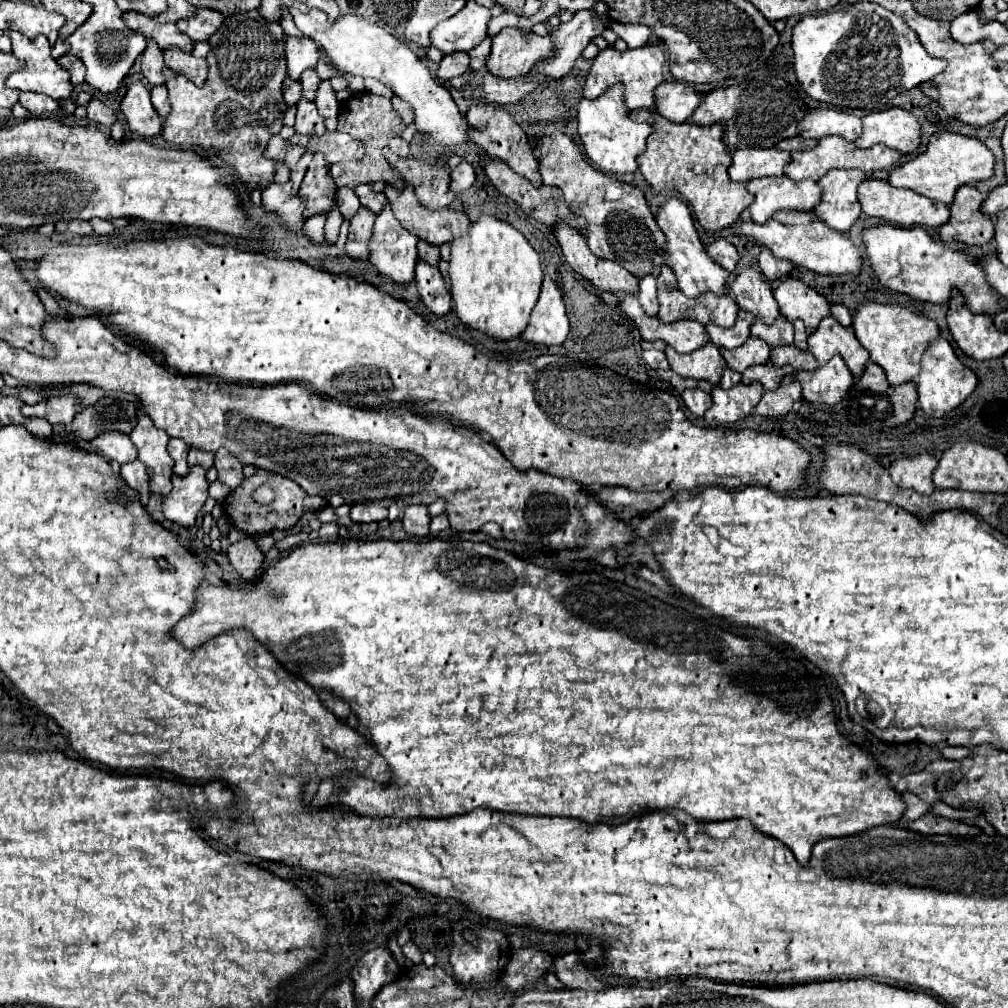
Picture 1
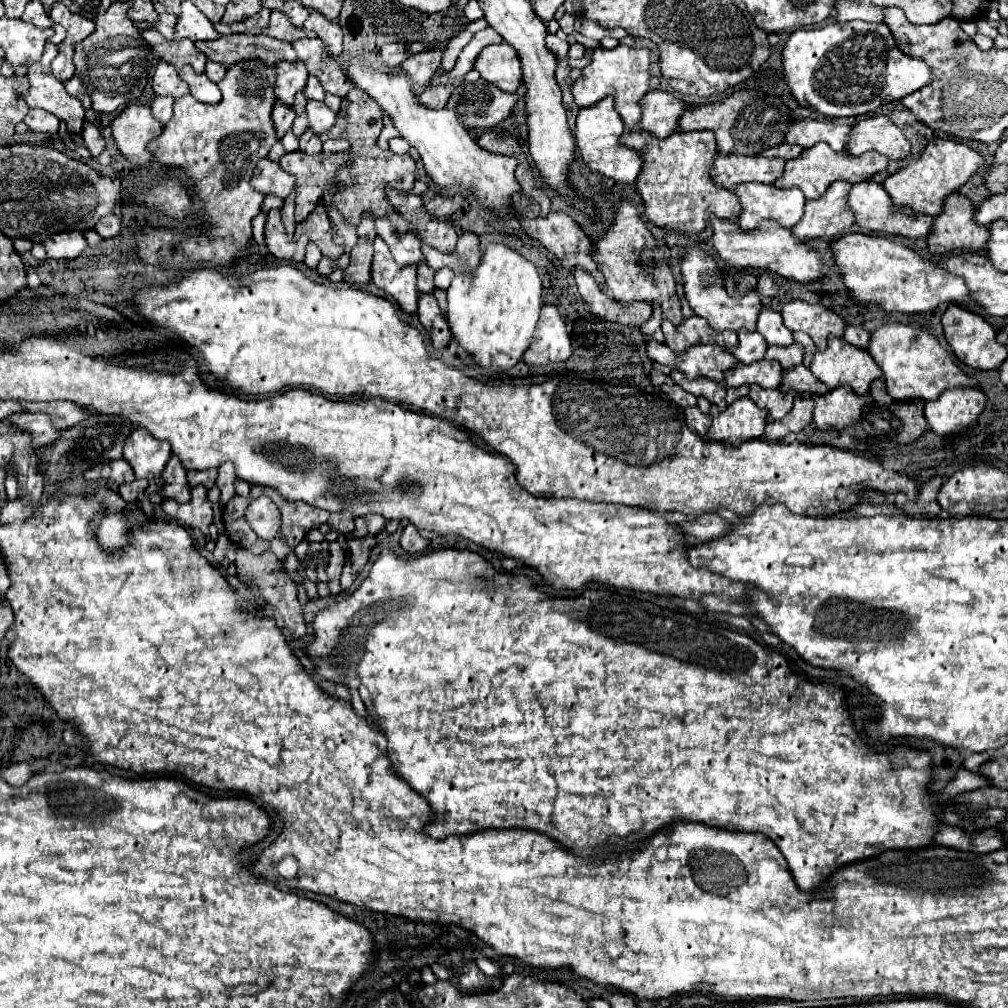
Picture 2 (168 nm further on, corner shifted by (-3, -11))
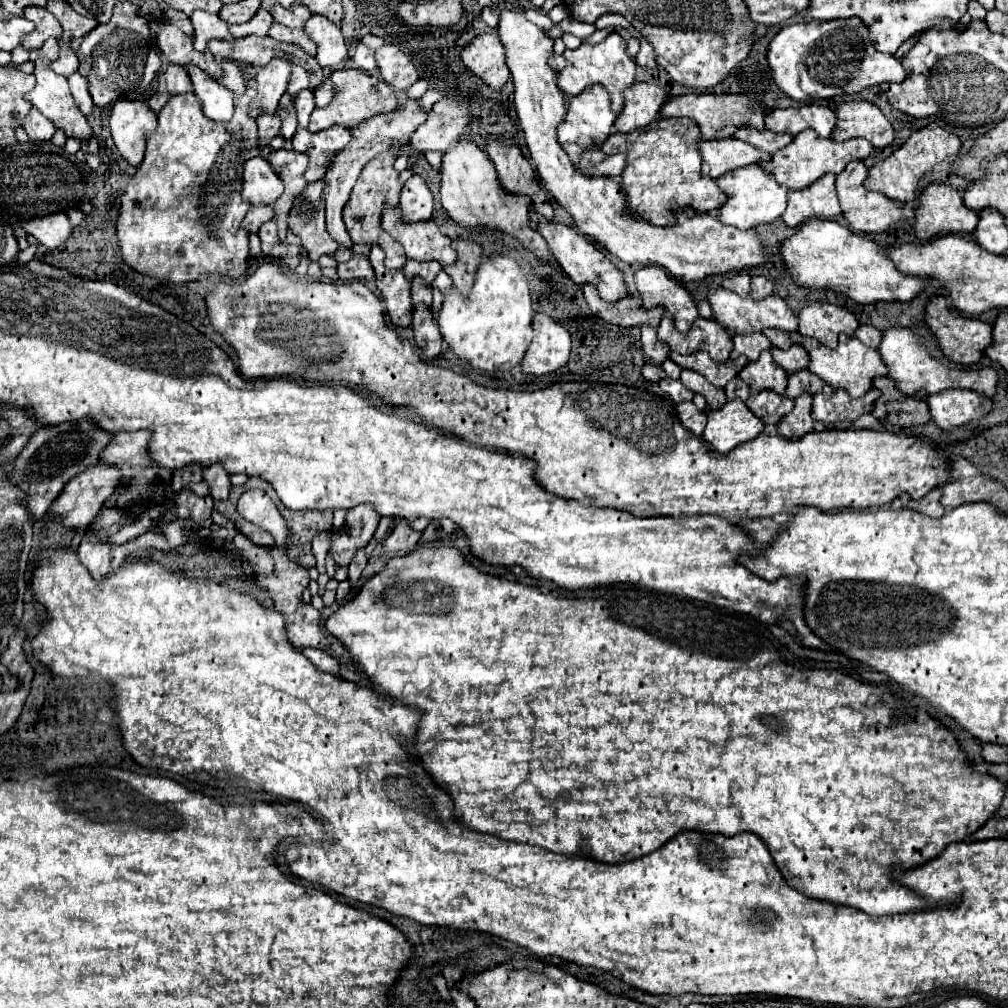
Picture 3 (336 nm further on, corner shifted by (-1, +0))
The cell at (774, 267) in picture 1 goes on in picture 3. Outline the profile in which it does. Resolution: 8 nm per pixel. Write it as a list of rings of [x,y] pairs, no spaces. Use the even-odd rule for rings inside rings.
[[[751,277],[751,297],[761,301],[773,293],[773,285],[767,277]]]

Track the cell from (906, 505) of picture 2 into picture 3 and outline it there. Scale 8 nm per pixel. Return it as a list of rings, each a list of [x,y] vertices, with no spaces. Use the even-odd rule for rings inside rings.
[[[937,487],[937,489],[933,489],[931,493],[927,493],[927,495],[925,495],[923,499],[919,499],[919,501],[909,499],[909,501],[905,503],[905,507],[915,509],[915,511],[921,511],[923,515],[929,515],[929,517],[941,517],[941,515],[945,513],[945,509],[943,509],[943,505],[939,503],[939,499],[941,499],[941,489]]]

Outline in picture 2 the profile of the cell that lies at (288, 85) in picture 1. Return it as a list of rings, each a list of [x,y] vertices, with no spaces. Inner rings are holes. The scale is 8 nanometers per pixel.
[[[277,100],[275,108],[273,108],[273,122],[275,122],[275,128],[279,132],[279,138],[283,138],[287,130],[291,130],[293,120],[295,120],[295,110]]]

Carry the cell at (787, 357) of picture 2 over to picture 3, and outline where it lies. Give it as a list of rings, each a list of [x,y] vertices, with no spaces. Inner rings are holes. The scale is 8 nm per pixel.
[[[791,345],[791,349],[771,349],[773,359],[777,365],[781,365],[789,375],[807,369],[809,355],[801,345]]]

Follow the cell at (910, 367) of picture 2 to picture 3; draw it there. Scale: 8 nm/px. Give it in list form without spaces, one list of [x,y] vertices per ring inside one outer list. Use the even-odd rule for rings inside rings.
[[[893,327],[883,333],[883,341],[879,347],[879,353],[889,369],[889,377],[897,381],[897,389],[903,389],[907,395],[915,395],[919,389],[925,389],[929,395],[941,393],[945,389],[971,389],[987,399],[993,399],[999,383],[999,375],[993,367],[983,367],[983,369],[973,369],[973,371],[957,371],[953,365],[947,361],[937,361],[933,359],[927,349],[919,343],[917,335],[913,329],[901,329]]]

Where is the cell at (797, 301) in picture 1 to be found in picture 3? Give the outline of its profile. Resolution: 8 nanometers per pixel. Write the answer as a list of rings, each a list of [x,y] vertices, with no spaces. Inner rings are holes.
[[[813,303],[799,311],[799,333],[817,339],[821,345],[835,349],[841,333],[853,335],[859,327],[855,315],[829,303]]]

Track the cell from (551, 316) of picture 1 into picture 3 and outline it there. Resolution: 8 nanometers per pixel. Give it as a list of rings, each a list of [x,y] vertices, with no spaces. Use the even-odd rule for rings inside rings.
[[[537,313],[533,317],[533,341],[521,361],[521,369],[535,377],[555,373],[559,367],[567,365],[569,351],[569,331],[561,323],[551,321],[547,315]]]

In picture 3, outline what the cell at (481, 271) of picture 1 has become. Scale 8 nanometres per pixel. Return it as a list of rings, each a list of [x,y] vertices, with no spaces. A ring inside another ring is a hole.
[[[509,255],[483,257],[469,297],[461,297],[455,287],[445,297],[439,313],[439,331],[451,351],[481,371],[509,371],[521,363],[531,341],[531,293],[525,271]]]

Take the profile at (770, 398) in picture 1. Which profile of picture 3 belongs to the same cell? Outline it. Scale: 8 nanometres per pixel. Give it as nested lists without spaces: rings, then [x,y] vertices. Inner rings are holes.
[[[803,395],[801,399],[795,399],[795,407],[789,413],[789,417],[781,419],[781,425],[777,425],[779,435],[785,439],[801,439],[803,435],[813,431],[813,417],[811,417],[811,395]]]

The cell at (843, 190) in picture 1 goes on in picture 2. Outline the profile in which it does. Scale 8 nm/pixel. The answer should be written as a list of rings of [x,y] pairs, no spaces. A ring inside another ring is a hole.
[[[833,182],[821,198],[807,200],[805,214],[793,228],[795,236],[835,240],[847,234],[855,224],[855,216],[847,206],[849,190],[849,182]]]

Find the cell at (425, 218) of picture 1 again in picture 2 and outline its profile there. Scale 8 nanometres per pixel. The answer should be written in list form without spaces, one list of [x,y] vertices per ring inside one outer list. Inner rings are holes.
[[[463,232],[459,236],[459,242],[457,242],[455,250],[449,252],[449,254],[437,252],[435,248],[431,248],[429,244],[425,244],[421,240],[421,252],[425,254],[427,264],[435,270],[439,270],[443,266],[449,266],[455,272],[467,272],[467,268],[475,268],[475,264],[479,264],[479,256],[481,256],[479,236],[473,234],[473,232]]]

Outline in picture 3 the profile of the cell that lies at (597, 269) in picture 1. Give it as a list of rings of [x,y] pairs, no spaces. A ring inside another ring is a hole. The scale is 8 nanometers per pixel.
[[[583,285],[581,291],[591,307],[591,313],[613,325],[621,325],[621,327],[637,327],[641,323],[657,325],[661,317],[659,313],[655,313],[657,309],[651,311],[643,309],[639,297],[627,297],[617,303],[605,303],[601,301],[601,297],[597,297],[597,289],[593,289],[593,285]]]

